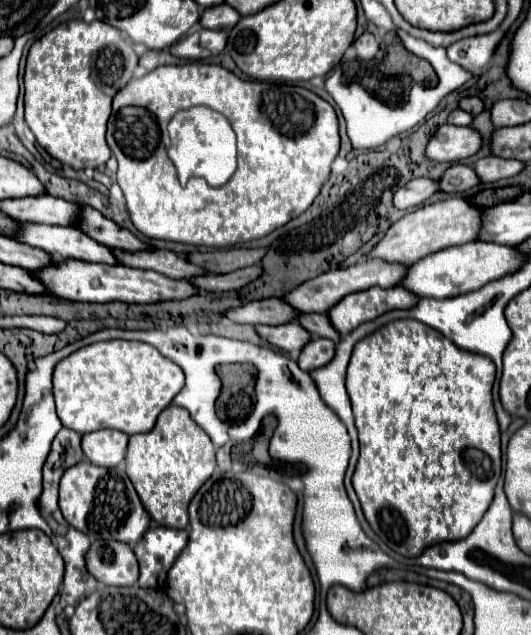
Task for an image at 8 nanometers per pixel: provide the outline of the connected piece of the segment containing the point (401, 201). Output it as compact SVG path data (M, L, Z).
M417 178L417 180L411 180L407 186L403 186L401 190L395 192L393 204L395 204L395 208L401 208L401 210L415 208L415 206L421 206L425 200L429 200L429 196L435 192L439 192L437 180Z

